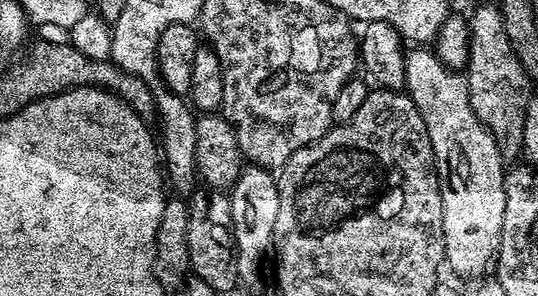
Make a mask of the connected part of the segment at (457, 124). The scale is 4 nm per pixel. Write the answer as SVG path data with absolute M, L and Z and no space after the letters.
M416 48L416 50L407 55L404 59L404 84L406 93L414 100L414 104L418 108L418 112L422 116L422 120L428 129L430 136L430 144L432 151L436 157L436 175L440 181L440 195L442 196L442 220L440 227L444 233L444 261L447 269L452 269L454 273L461 274L464 278L472 278L468 280L480 280L485 277L484 274L493 269L496 261L496 254L500 251L500 229L502 228L502 220L504 219L504 209L506 208L506 192L504 191L504 176L506 173L505 159L500 157L500 150L496 146L496 142L492 139L492 133L478 120L478 116L474 112L474 108L470 108L470 96L468 95L468 80L463 73L457 72L453 67L447 66L445 62L440 61L435 53L428 48Z

